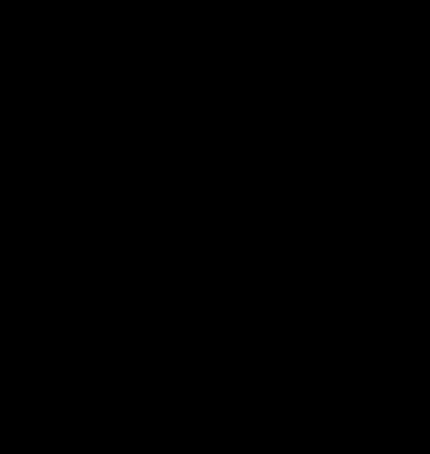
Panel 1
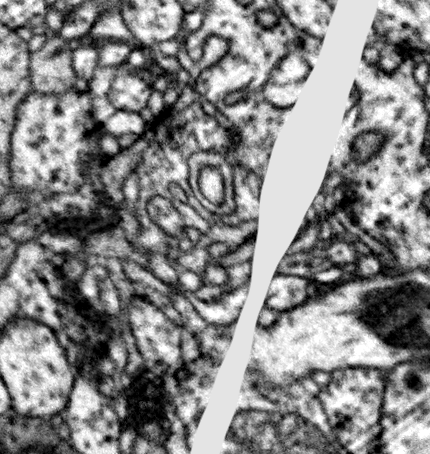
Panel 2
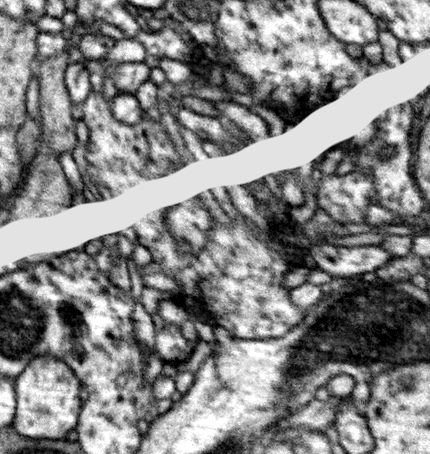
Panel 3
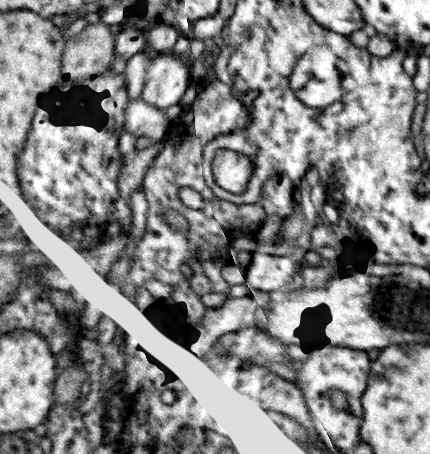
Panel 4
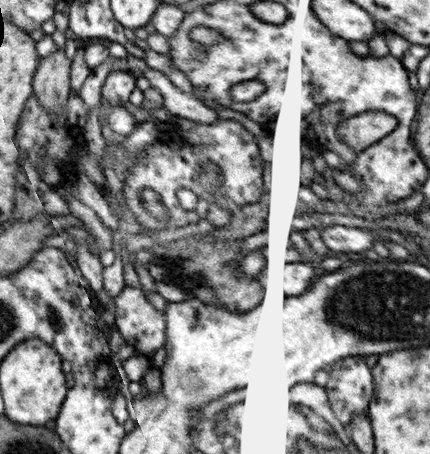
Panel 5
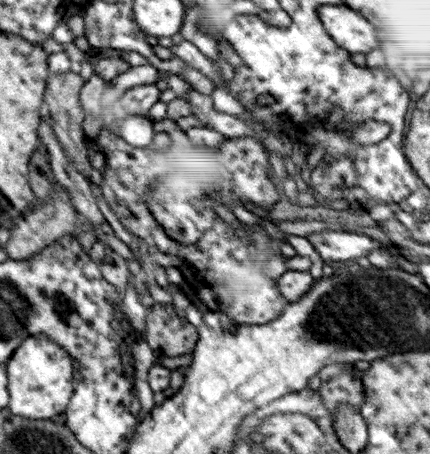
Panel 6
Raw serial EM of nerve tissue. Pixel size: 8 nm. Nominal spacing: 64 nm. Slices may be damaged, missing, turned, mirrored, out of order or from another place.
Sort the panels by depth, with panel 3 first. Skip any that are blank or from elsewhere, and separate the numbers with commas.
3, 6, 5, 2, 4

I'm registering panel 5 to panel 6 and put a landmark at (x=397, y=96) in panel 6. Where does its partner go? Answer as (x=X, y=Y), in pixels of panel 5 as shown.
(x=403, y=88)

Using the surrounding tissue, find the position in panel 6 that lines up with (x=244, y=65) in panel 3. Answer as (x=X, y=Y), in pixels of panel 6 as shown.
(x=251, y=80)

